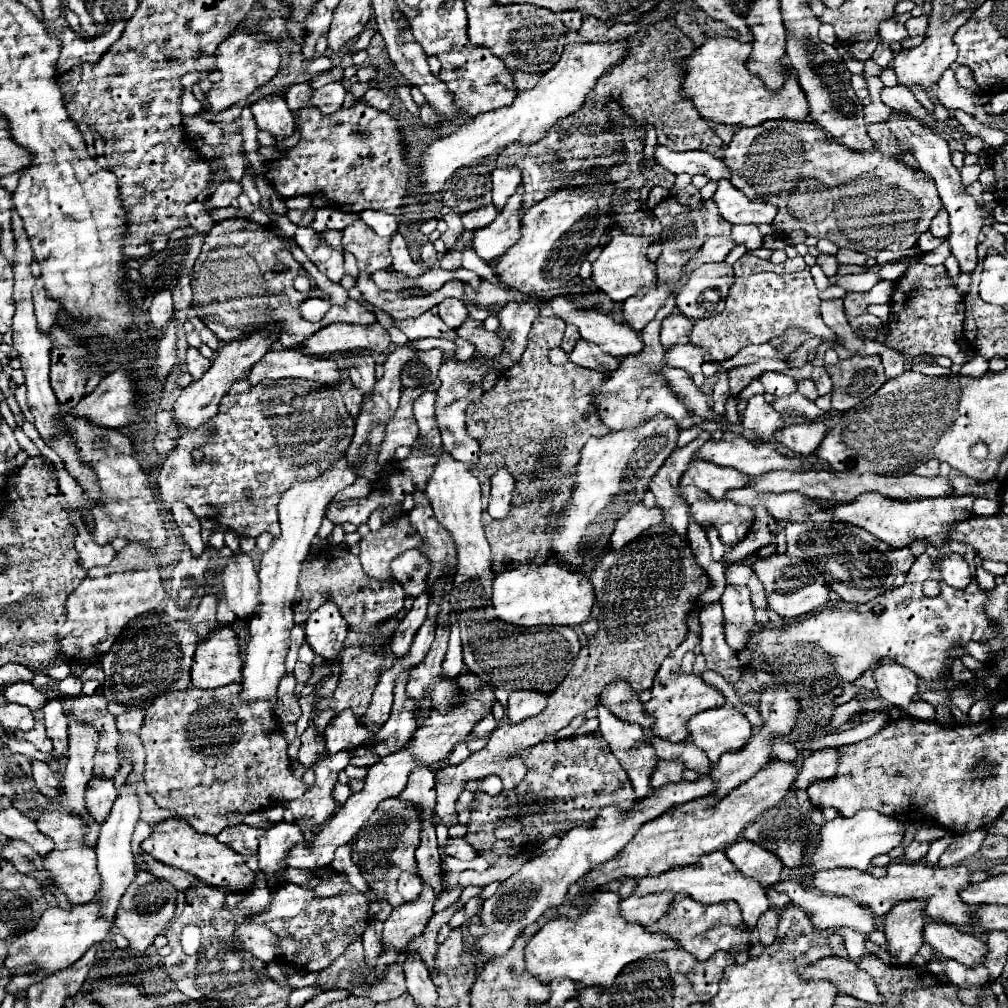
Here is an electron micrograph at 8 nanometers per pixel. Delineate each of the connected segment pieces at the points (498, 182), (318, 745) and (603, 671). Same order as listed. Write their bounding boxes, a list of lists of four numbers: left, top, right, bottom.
[[491,166,521,210],[297,724,325,766],[435,524,709,826]]

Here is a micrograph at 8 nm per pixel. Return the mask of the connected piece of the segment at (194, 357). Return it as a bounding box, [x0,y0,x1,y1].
[187,348,211,380]

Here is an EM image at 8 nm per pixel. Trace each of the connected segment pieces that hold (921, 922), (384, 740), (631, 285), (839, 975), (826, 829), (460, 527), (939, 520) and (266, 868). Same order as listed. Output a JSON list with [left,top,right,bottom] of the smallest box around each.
[[883,900,927,964],[375,674,417,752],[591,234,657,302],[799,956,883,1004],[811,810,905,872],[425,448,493,612],[813,494,973,548],[257,820,303,876]]

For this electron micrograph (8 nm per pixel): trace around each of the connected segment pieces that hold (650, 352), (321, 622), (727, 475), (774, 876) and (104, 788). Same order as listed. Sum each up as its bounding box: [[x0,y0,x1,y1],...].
[[593,300,695,430],[305,602,347,660],[679,460,747,500],[725,840,783,888],[85,776,117,824]]

